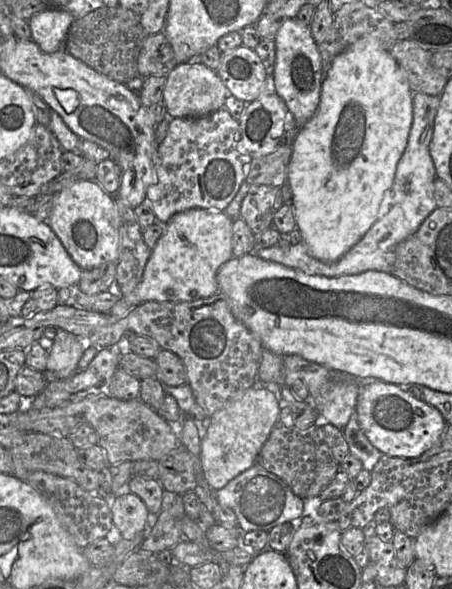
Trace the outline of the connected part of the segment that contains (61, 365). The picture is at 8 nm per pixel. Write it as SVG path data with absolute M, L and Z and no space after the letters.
M59 330L49 351L47 371L52 378L67 379L77 372L78 363L83 356L84 349L81 338Z

